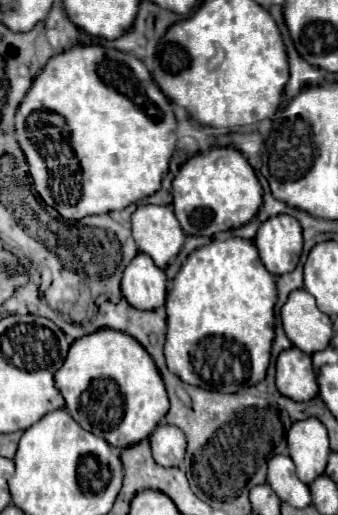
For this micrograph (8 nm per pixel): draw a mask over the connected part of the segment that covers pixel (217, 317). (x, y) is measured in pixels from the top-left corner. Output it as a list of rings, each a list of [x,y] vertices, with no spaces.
[[[240,238],[212,240],[210,244],[194,250],[166,296],[167,332],[164,354],[170,372],[180,376],[186,384],[206,390],[238,392],[242,386],[254,386],[264,380],[270,364],[270,348],[274,338],[274,304],[276,280],[260,264],[256,244]]]

